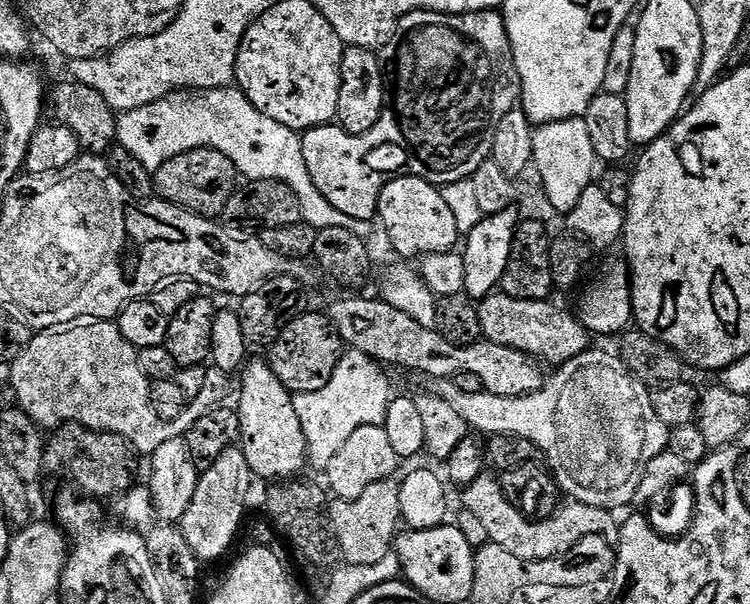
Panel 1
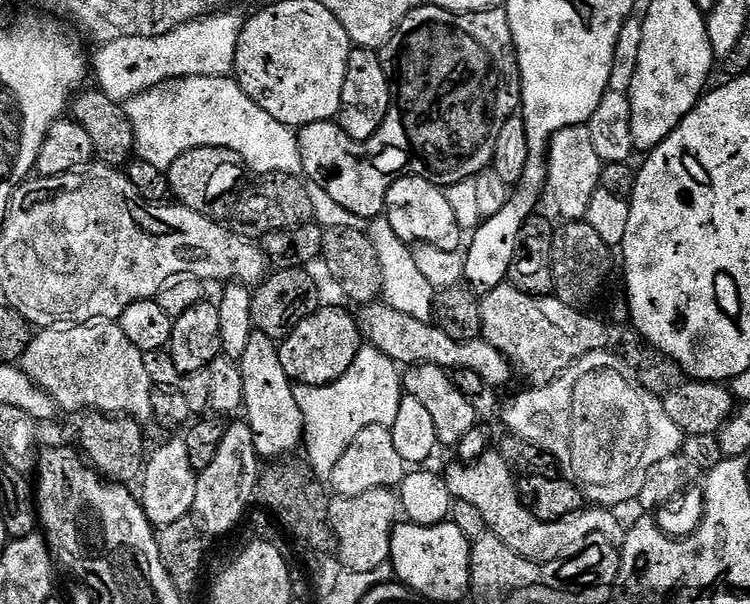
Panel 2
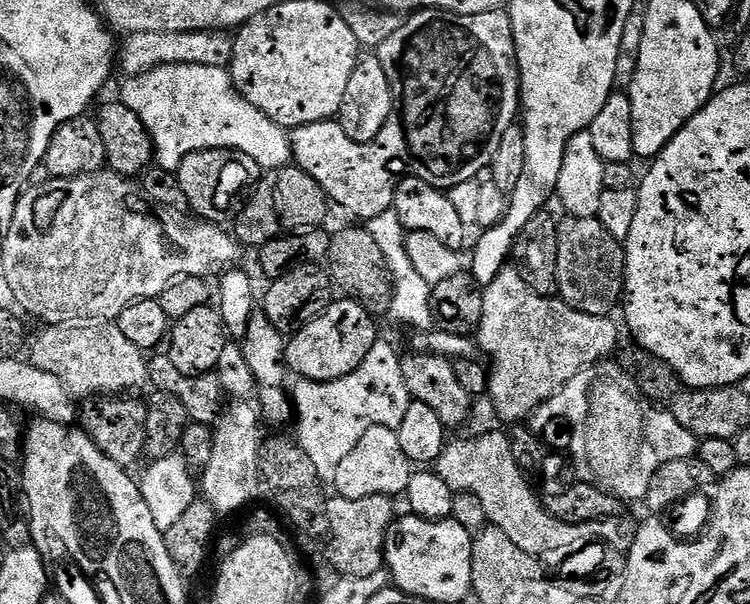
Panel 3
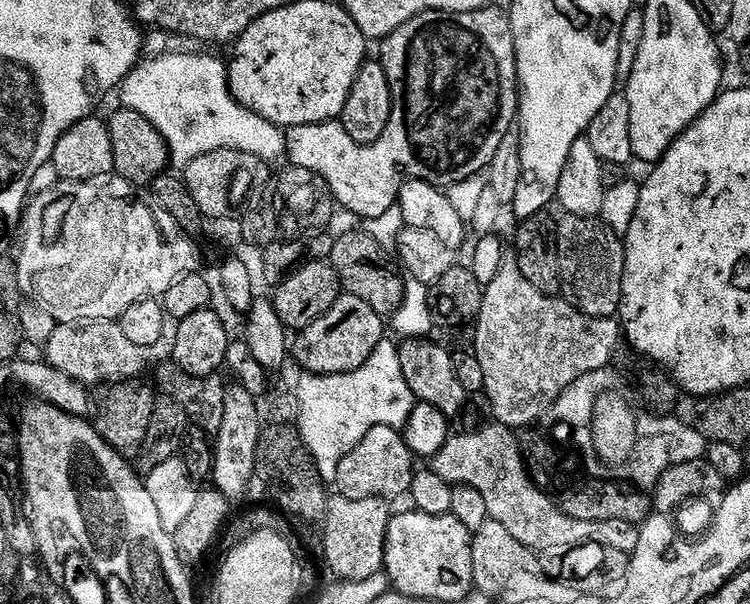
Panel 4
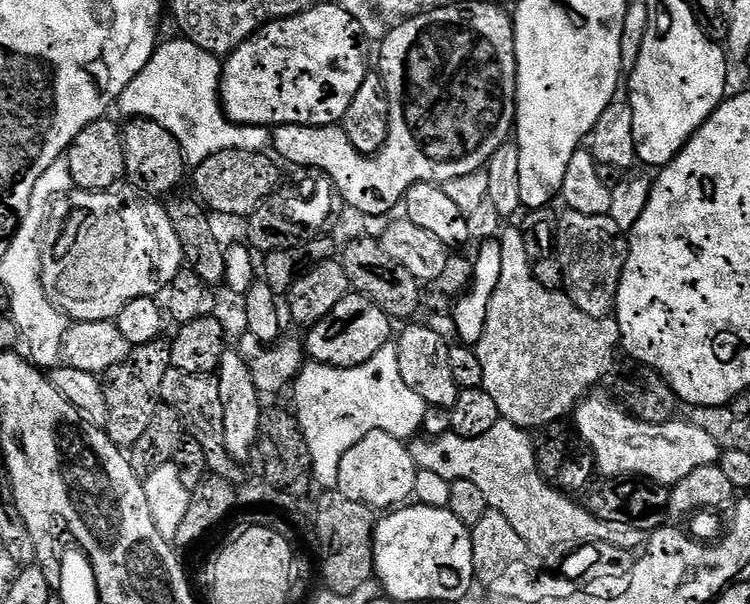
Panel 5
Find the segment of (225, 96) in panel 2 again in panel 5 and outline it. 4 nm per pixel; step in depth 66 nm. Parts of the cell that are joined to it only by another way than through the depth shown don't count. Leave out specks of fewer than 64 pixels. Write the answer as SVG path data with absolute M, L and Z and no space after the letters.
M187 38L180 40L168 40L159 45L156 53L146 62L142 74L122 90L118 101L118 109L124 118L139 118L153 120L158 126L166 126L170 134L182 146L187 163L195 166L201 164L206 158L218 154L222 150L246 150L247 152L264 152L270 144L270 132L267 127L259 124L236 124L229 120L224 112L224 105L220 102L220 74L222 64L211 52L202 50Z

